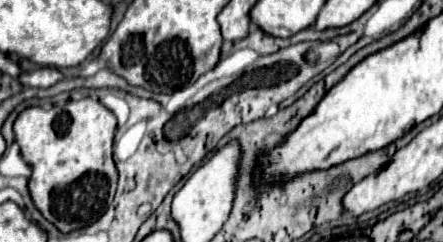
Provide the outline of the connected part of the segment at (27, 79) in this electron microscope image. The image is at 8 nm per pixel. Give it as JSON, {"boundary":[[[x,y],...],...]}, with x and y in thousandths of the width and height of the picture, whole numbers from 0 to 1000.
{"boundary":[[[88,277],[88,285],[70,285],[70,293],[52,293],[38,335],[56,360],[115,360],[124,351],[133,326],[142,326],[142,310],[120,285],[120,277]]]}

